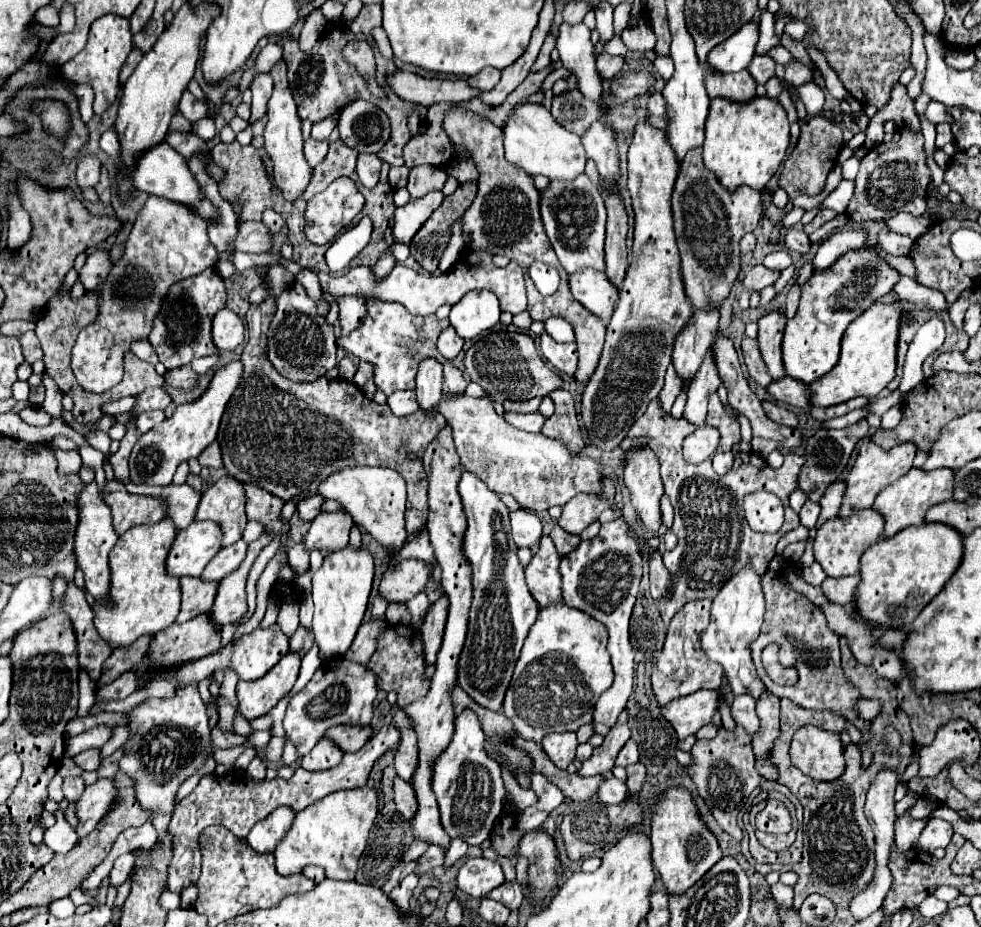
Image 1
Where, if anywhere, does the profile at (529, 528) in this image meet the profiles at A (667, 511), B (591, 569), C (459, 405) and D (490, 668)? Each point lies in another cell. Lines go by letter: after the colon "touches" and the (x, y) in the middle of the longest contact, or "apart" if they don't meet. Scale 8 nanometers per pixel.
A: apart
B: apart
C: touches (529, 510)
D: touches (511, 530)

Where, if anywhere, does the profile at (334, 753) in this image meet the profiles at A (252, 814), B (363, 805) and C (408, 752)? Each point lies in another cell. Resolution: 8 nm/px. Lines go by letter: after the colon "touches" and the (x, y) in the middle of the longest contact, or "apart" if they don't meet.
A: touches (322, 769)
B: apart
C: apart

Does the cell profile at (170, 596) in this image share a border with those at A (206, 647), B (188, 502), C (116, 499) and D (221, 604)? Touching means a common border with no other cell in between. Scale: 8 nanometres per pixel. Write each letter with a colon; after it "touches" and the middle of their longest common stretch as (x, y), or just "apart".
A: touches (165, 628)
B: touches (173, 522)
C: touches (142, 523)
D: apart

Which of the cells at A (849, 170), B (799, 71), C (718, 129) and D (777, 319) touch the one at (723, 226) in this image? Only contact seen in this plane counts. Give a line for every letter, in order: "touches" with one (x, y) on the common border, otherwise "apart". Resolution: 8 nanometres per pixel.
A: apart
B: apart
C: touches (721, 182)
D: apart

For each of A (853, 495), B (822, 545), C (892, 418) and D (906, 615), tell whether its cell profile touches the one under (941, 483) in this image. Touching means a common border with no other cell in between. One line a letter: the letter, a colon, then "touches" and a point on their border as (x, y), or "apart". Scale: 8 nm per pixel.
A: touches (889, 484)
B: touches (882, 518)
C: apart
D: touches (902, 529)

